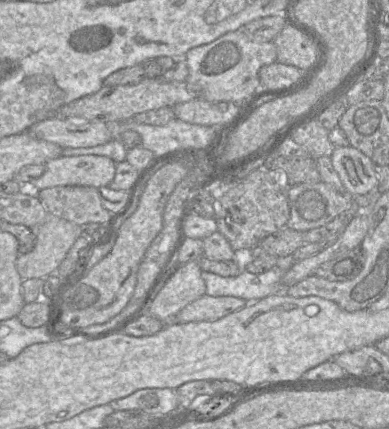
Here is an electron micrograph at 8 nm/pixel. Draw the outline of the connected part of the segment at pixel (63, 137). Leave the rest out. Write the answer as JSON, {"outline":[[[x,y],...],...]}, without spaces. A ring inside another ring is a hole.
{"outline":[[[54,116],[35,123],[26,132],[64,148],[94,147],[113,139],[113,127],[80,117]]]}

